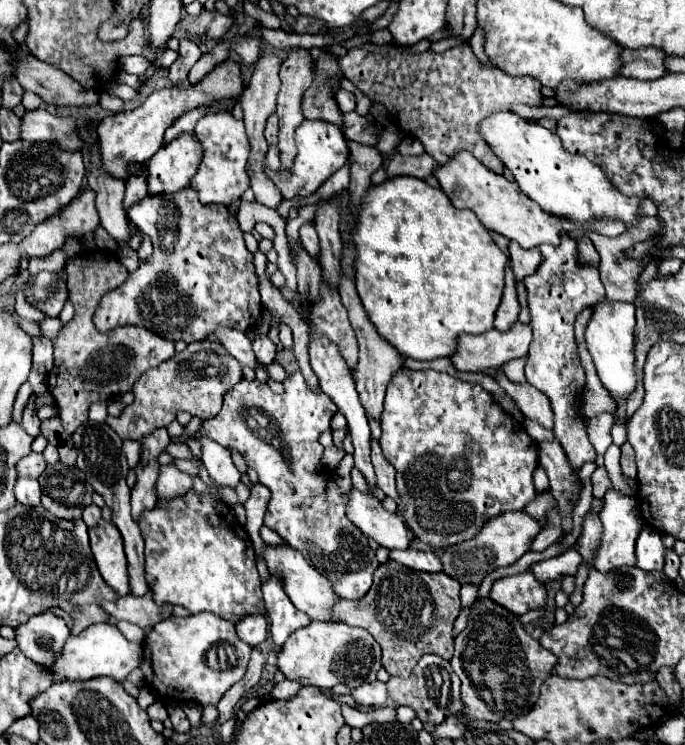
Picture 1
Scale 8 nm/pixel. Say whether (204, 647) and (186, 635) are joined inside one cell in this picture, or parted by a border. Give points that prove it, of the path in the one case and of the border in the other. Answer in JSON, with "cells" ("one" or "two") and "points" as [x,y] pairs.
{"cells":"one","points":[[195,640]]}

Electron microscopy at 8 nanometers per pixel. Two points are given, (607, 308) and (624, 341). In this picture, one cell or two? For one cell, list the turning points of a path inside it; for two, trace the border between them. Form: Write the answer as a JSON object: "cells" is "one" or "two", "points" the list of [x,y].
{"cells":"one","points":[[611,322]]}

